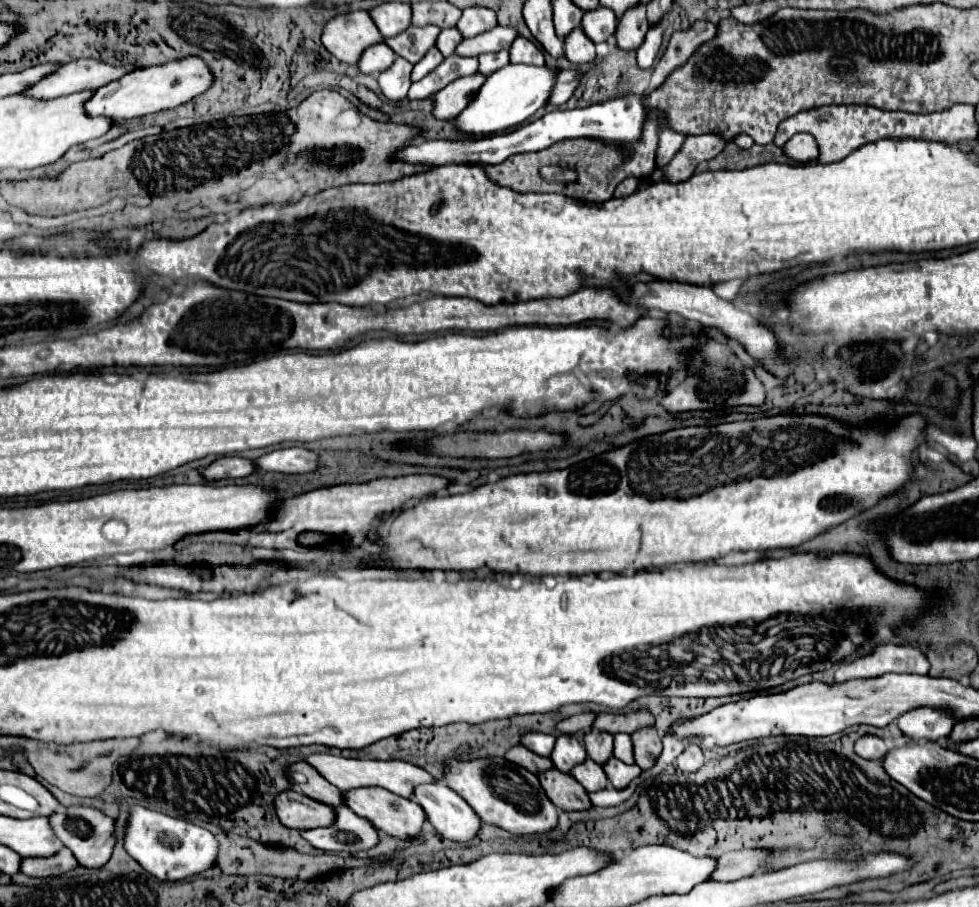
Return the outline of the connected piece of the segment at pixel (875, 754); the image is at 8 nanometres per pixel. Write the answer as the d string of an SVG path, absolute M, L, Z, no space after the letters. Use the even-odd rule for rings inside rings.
M864 735L856 741L854 745L856 753L864 759L872 759L872 761L882 761L884 759L884 753L888 753L884 741L880 737L874 737L874 735Z

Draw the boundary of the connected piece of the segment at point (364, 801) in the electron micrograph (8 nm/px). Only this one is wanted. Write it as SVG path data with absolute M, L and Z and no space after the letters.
M358 787L356 791L346 791L344 793L344 803L360 817L368 819L378 831L384 831L392 837L398 837L398 839L408 839L408 837L414 837L420 833L422 829L422 823L424 823L424 811L422 807L412 801L412 799L404 799L404 797L398 797L390 791L384 791L380 787Z

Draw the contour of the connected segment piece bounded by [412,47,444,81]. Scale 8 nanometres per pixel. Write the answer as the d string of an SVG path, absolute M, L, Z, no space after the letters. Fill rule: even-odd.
M432 47L416 65L414 65L414 71L412 71L412 81L420 81L422 77L426 77L432 69L436 69L440 63L442 63L442 53L436 49L436 47Z

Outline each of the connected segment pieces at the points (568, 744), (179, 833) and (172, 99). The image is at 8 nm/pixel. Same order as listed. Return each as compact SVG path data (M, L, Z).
M558 735L550 759L556 769L570 771L576 763L586 759L586 749L572 735Z
M132 805L124 833L124 849L156 879L180 881L212 867L218 853L218 841L208 829L190 821L174 819L142 805Z
M190 55L190 57L178 59L178 61L168 61L164 65L132 71L132 73L124 75L122 79L100 87L96 91L96 95L86 103L86 113L92 117L106 115L116 121L134 119L134 117L158 113L164 109L180 107L180 105L196 99L204 91L208 91L208 87L212 87L212 83L214 83L214 75L212 75L212 71L208 71L208 65L204 65L204 59Z

